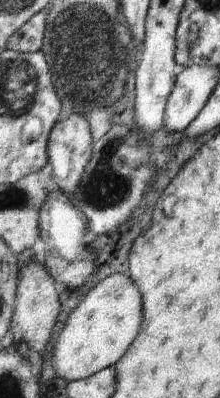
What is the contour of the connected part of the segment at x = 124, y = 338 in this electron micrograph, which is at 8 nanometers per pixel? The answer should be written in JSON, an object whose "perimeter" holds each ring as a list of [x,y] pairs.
{"perimeter":[[[113,273],[91,287],[67,315],[61,333],[53,343],[51,364],[55,375],[71,382],[86,379],[104,368],[112,367],[139,332],[139,299],[137,289],[124,274]]]}

